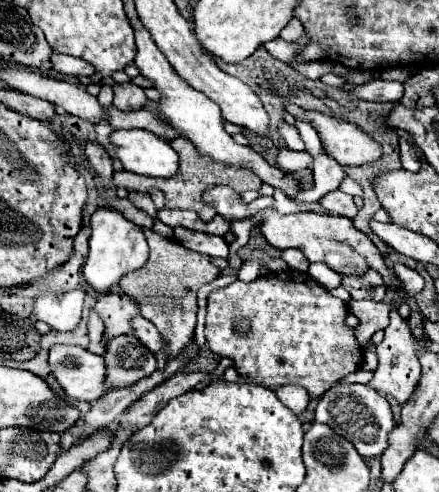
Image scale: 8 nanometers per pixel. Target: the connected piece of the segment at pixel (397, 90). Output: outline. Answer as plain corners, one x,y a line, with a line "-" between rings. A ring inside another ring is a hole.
374,78
372,82
366,82
354,90
354,94
362,100
370,102
396,102
404,94
402,82
386,82
380,78

